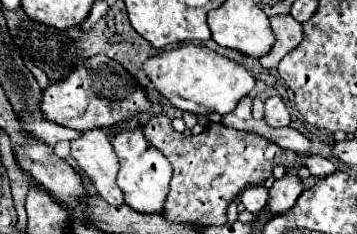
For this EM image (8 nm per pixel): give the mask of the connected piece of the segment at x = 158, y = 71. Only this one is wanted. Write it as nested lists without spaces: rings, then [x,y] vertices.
[[[192,43],[150,57],[144,63],[144,71],[154,81],[156,89],[172,101],[172,105],[176,105],[182,111],[202,113],[202,115],[214,111],[226,115],[234,111],[238,101],[244,99],[256,87],[256,77],[242,63],[218,55],[216,51],[204,45],[192,45]]]

